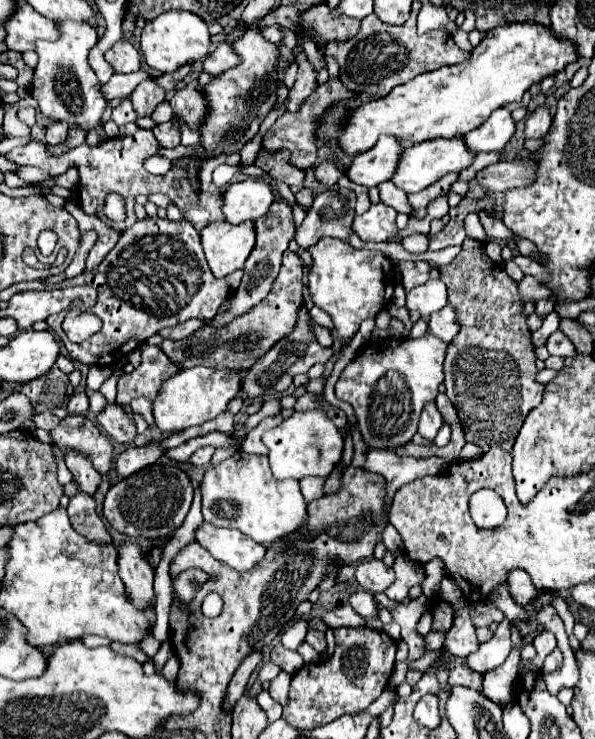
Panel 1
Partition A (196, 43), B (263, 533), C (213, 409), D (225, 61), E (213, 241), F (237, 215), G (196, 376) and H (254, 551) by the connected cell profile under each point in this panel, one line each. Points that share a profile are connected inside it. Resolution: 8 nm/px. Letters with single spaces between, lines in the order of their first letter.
A
B
C G
D
E
F
H

